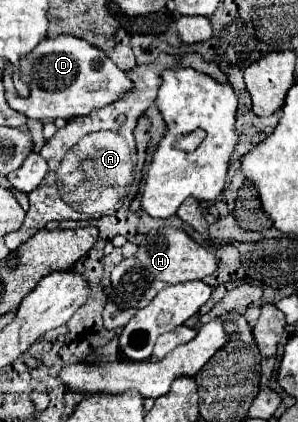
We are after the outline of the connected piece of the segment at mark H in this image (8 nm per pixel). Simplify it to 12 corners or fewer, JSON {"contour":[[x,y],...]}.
{"contour":[[175,227],[111,271],[107,329],[175,283],[205,279],[215,253]]}

